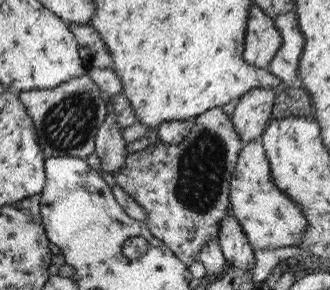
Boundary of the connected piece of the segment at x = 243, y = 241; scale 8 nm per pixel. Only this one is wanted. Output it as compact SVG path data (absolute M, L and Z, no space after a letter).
M229 210L220 223L217 243L227 263L244 271L251 270L255 264L253 249L242 231L242 227L236 223L234 215Z

